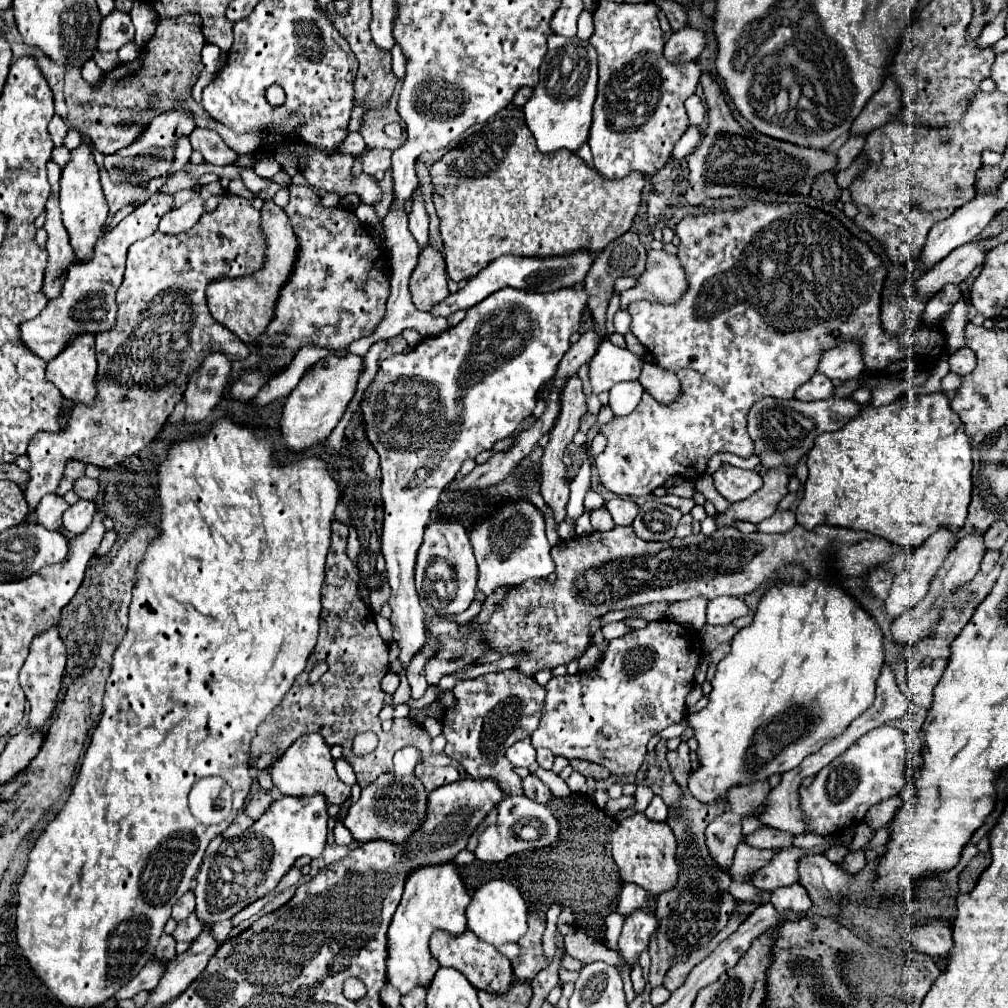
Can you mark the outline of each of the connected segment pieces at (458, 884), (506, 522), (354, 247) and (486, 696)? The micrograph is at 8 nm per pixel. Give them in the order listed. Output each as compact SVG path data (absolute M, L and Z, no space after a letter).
M450 862L446 866L426 866L416 870L406 880L404 896L394 912L392 924L388 928L388 958L386 958L386 978L388 982L400 990L400 994L408 994L416 986L428 988L438 962L432 958L428 942L432 932L444 930L452 936L460 936L466 930L466 904L470 902L470 894L466 892L464 882L460 880L456 866Z
M506 500L492 518L486 518L470 532L470 542L480 568L478 590L486 598L500 586L516 586L528 578L548 578L554 572L550 544L544 534L544 516L528 500Z
M290 186L290 204L284 208L286 216L292 222L294 234L300 240L300 252L294 266L294 272L280 292L280 300L276 306L274 322L270 322L262 340L258 340L258 348L262 350L262 364L258 370L250 374L242 374L230 388L230 398L246 402L256 396L256 392L268 382L268 376L294 360L294 354L300 346L312 342L320 346L328 346L330 350L338 350L348 346L350 342L372 334L376 324L382 320L386 312L386 298L390 294L390 280L384 276L390 268L390 262L382 250L374 250L370 242L370 234L366 234L364 226L356 220L352 210L342 208L322 208L320 198L312 192L310 186Z
M506 670L460 682L452 694L456 706L448 708L444 714L444 752L458 760L470 778L492 778L498 782L500 790L506 792L504 796L522 796L522 778L508 762L506 750L514 742L528 738L538 728L544 688L538 686L534 678L518 674L518 670Z

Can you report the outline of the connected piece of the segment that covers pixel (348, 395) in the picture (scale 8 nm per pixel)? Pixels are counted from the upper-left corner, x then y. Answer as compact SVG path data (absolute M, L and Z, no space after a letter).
M330 354L328 358L314 364L314 368L290 392L282 408L280 434L284 446L290 452L306 452L310 446L316 446L330 436L330 432L334 430L348 402L354 396L360 372L362 372L362 360L358 356L336 358Z

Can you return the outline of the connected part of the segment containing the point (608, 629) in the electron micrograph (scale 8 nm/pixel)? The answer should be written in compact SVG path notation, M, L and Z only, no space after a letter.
M612 622L612 624L606 624L604 626L604 638L606 640L614 640L614 638L620 638L622 634L630 634L634 628L632 626L628 626L628 624L624 624L624 622Z

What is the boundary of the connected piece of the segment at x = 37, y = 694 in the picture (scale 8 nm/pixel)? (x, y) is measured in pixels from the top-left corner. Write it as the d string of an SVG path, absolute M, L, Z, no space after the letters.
M52 626L50 630L34 638L26 664L20 670L20 686L26 694L26 700L30 702L30 714L28 714L28 724L26 724L30 730L42 730L48 718L52 716L56 702L58 702L58 692L62 688L64 666L66 666L66 648L60 638L60 628Z

